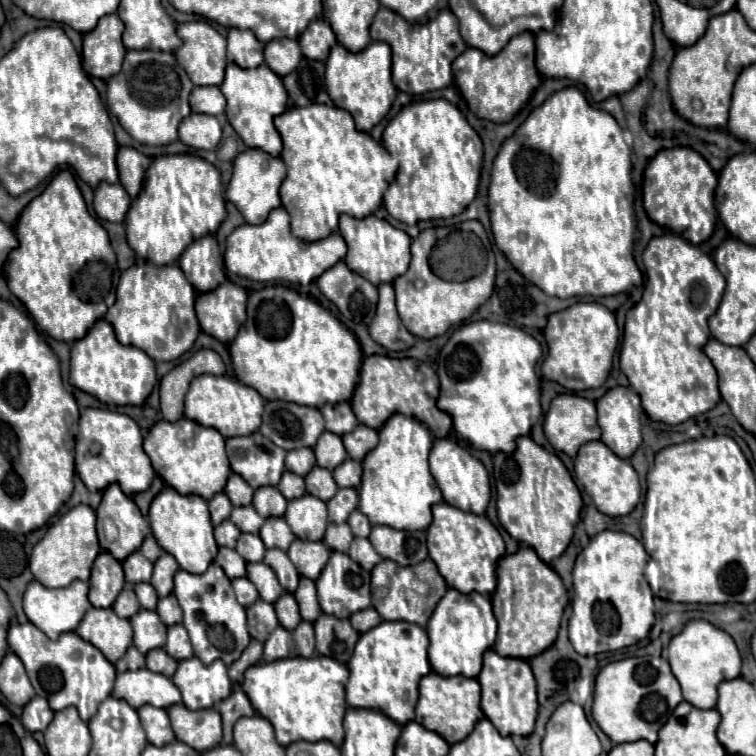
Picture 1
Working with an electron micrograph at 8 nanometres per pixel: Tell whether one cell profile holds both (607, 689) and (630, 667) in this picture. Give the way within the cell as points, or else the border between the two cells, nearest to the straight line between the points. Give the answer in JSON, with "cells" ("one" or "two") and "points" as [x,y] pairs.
{"cells":"one","points":[[621,681]]}

